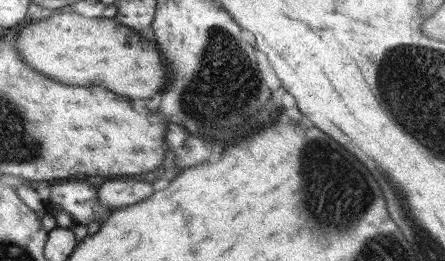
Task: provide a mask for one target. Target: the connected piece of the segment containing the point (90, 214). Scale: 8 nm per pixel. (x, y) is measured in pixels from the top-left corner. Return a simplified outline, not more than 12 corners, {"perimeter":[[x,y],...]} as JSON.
{"perimeter":[[86,180],[47,186],[44,199],[77,225],[101,224],[114,208],[101,205]]}

